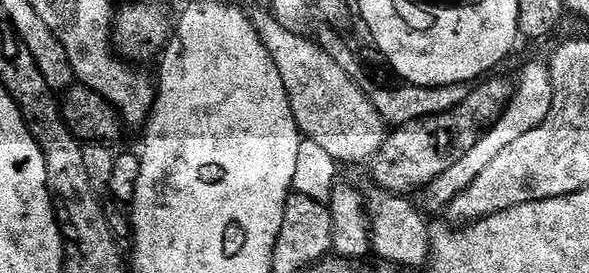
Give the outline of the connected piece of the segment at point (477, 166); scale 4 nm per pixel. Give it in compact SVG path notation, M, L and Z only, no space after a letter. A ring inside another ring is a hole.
M543 61L526 63L524 71L520 74L520 82L518 78L515 83L512 99L499 120L491 126L487 134L480 137L474 148L470 148L470 152L466 152L466 156L462 156L462 160L458 160L458 164L451 166L446 173L438 176L438 180L434 180L431 186L427 187L426 194L432 197L433 204L440 208L447 207L448 203L455 200L462 192L466 192L466 188L470 188L470 184L474 184L474 180L482 176L482 171L490 168L490 164L494 164L494 159L505 148L515 144L520 137L526 136L526 132L534 132L534 128L538 128L538 124L546 120L551 103L552 77L547 65Z

